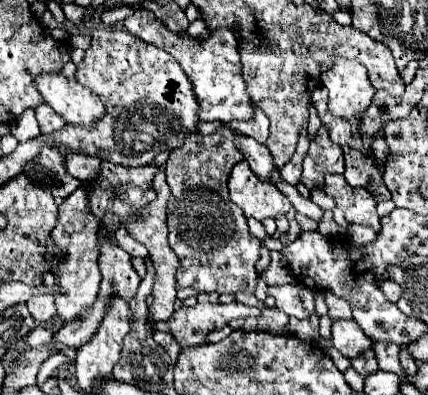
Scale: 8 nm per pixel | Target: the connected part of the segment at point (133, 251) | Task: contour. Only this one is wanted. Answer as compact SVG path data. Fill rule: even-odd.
M120 227L120 229L114 233L114 237L116 237L118 245L120 245L130 257L146 257L146 255L148 255L146 247L144 247L142 243L138 243L136 239L132 239L130 233L128 233L128 229L122 229L122 227Z

